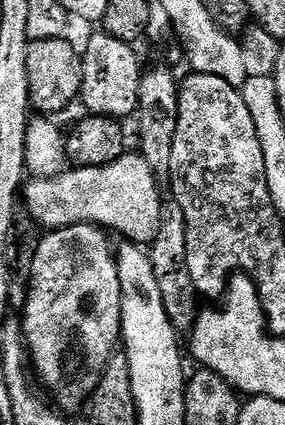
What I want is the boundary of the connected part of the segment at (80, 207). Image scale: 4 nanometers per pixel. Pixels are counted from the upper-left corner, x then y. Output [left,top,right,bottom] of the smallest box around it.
[23,152,163,247]

